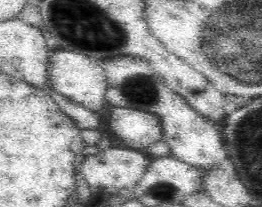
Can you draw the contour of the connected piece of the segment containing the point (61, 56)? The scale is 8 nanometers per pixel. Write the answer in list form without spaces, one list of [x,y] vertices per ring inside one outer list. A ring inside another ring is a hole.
[[[53,48],[48,72],[50,85],[59,93],[75,103],[84,105],[89,110],[105,113],[106,91],[109,89],[109,85],[101,61],[85,57],[83,53]]]

